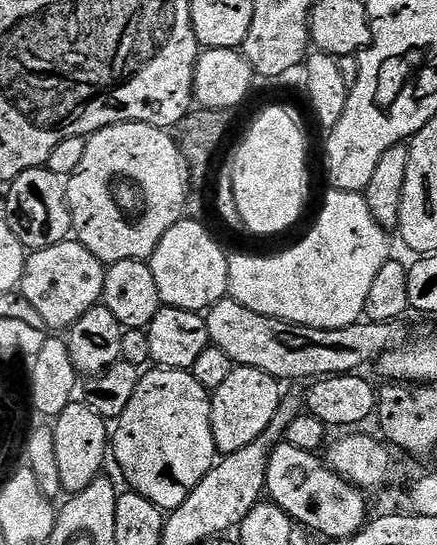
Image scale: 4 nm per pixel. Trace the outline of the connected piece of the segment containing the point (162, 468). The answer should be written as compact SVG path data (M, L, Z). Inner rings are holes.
M150 369L139 378L136 393L132 393L132 401L128 401L128 409L124 409L124 413L116 420L115 427L118 428L113 428L112 431L113 462L114 459L118 462L123 477L130 482L128 484L129 490L135 491L137 495L143 495L145 499L152 501L152 505L161 507L163 512L169 513L176 510L180 505L184 505L184 501L188 501L192 489L196 489L196 485L200 485L200 481L204 481L204 477L214 468L216 452L214 450L214 438L212 437L212 425L210 424L210 396L211 392L206 391L204 385L200 385L200 381L196 381L196 377L191 375L189 371Z

